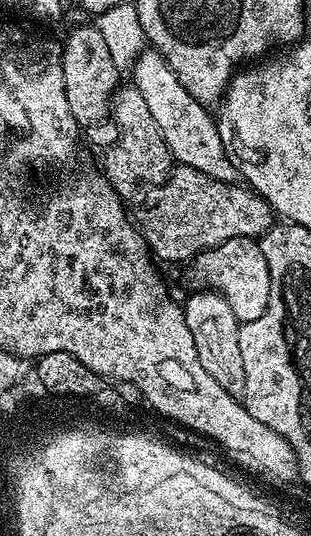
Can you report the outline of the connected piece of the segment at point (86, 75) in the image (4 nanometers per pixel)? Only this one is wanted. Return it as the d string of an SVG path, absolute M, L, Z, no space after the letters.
M98 25L75 26L67 34L67 39L62 39L63 47L63 75L65 76L65 100L69 100L69 112L73 112L73 120L79 126L80 135L87 138L95 146L106 148L115 143L119 133L114 116L111 115L111 104L117 87L120 85L121 67L113 60L109 47L105 44L105 36L101 36Z

